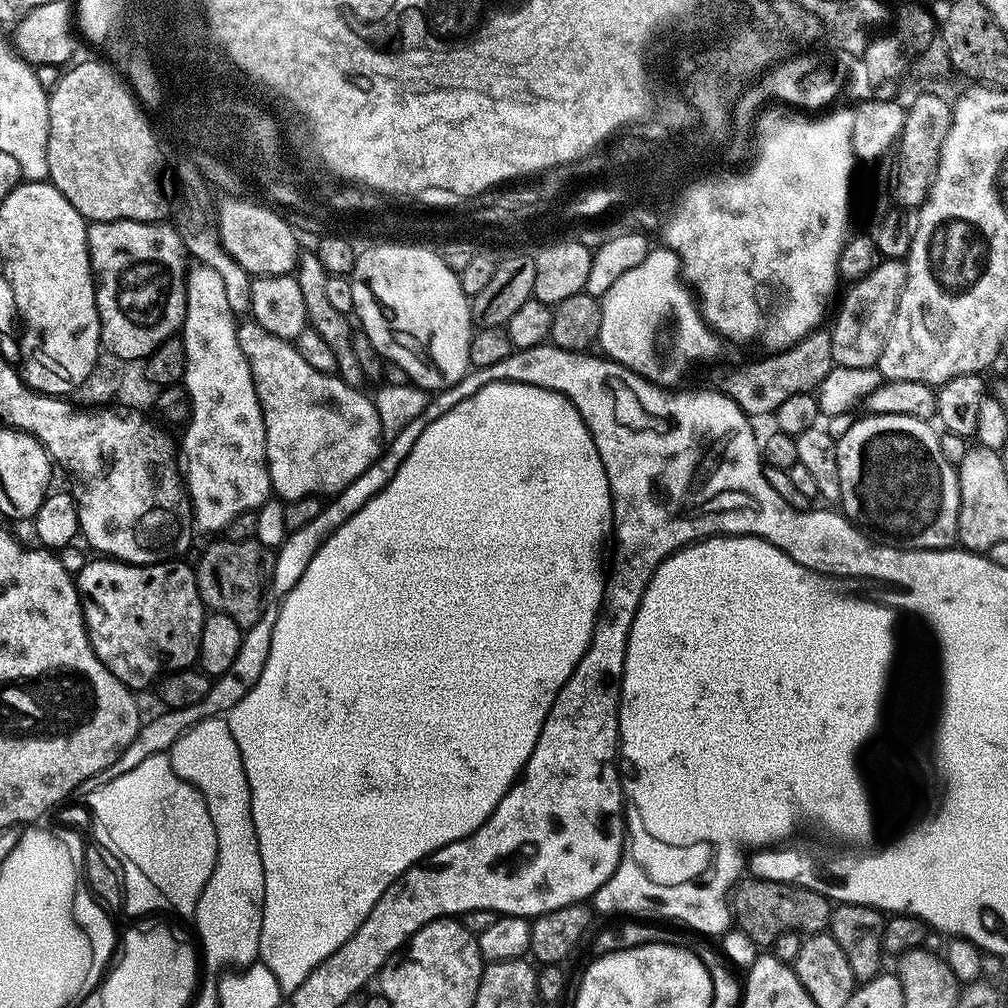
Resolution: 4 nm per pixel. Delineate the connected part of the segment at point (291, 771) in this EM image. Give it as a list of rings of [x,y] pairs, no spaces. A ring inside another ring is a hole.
[[[501,382],[482,386],[478,394],[470,394],[454,410],[446,410],[442,418],[430,422],[426,430],[422,430],[422,438],[414,442],[414,450],[402,462],[402,466],[394,474],[394,478],[374,498],[362,506],[362,510],[355,512],[352,517],[334,534],[328,537],[320,549],[314,554],[310,566],[306,566],[306,574],[298,578],[294,590],[279,601],[280,608],[276,612],[274,622],[274,634],[270,638],[270,654],[266,658],[266,666],[262,666],[262,674],[258,674],[258,682],[234,706],[226,713],[226,719],[230,726],[230,734],[234,742],[238,742],[238,750],[242,754],[242,766],[246,770],[246,778],[250,786],[250,802],[254,814],[254,830],[258,834],[258,850],[262,854],[262,866],[264,867],[264,883],[262,885],[262,934],[260,935],[259,963],[265,964],[274,978],[278,978],[278,986],[281,993],[290,994],[310,978],[310,974],[330,954],[347,942],[366,922],[366,918],[374,910],[374,906],[386,894],[386,890],[398,879],[403,872],[417,867],[421,860],[435,854],[439,848],[447,844],[453,844],[472,836],[494,814],[498,802],[502,802],[504,795],[510,791],[512,785],[520,779],[530,754],[534,754],[534,746],[538,742],[538,734],[542,734],[542,726],[566,682],[574,674],[578,662],[586,654],[586,650],[592,641],[596,619],[600,616],[600,610],[604,607],[604,586],[606,583],[606,568],[600,565],[600,547],[604,544],[604,535],[609,535],[613,527],[612,519],[612,491],[608,485],[608,475],[604,469],[602,458],[598,454],[598,446],[594,446],[594,438],[586,426],[586,422],[578,414],[578,410],[567,398],[548,388],[540,388],[536,384],[510,384]]]

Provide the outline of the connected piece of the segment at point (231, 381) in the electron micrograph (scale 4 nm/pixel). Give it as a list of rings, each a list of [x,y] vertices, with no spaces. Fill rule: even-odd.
[[[199,262],[193,263],[187,269],[184,285],[186,286],[186,310],[182,325],[182,339],[186,346],[186,370],[184,371],[182,387],[188,392],[188,397],[192,403],[192,415],[188,417],[188,423],[183,429],[185,432],[184,448],[182,444],[182,479],[188,490],[188,499],[192,501],[192,518],[195,527],[199,531],[201,528],[204,532],[223,533],[235,516],[260,508],[273,495],[270,474],[268,473],[268,455],[266,454],[266,426],[262,418],[258,394],[254,390],[254,378],[250,374],[250,366],[246,362],[246,354],[242,354],[242,346],[238,346],[238,334],[236,333],[238,316],[237,313],[233,312],[230,301],[226,298],[226,285],[222,283],[222,277],[218,275],[218,270]]]

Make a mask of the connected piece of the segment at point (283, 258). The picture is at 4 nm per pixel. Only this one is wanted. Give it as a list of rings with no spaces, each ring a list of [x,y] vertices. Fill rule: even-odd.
[[[224,198],[218,204],[214,223],[220,231],[222,246],[246,270],[248,275],[257,276],[286,276],[296,271],[296,261],[300,258],[302,245],[296,241],[297,229],[289,224],[275,207],[267,208],[264,204],[255,204],[244,198]]]

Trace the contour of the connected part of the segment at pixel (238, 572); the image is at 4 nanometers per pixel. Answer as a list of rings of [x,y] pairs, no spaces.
[[[227,538],[220,539],[217,544],[210,545],[201,554],[200,564],[195,565],[196,585],[205,609],[209,613],[226,614],[226,618],[234,618],[234,622],[238,622],[240,628],[247,630],[250,626],[254,626],[254,622],[258,622],[258,618],[262,618],[262,614],[266,610],[264,599],[269,599],[270,596],[276,558],[273,549],[262,546],[254,538],[246,542],[234,542]]]

